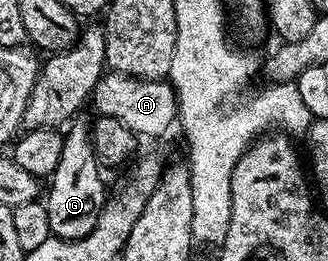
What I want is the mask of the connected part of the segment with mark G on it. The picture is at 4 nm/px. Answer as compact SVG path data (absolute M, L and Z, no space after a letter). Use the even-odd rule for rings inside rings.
M74 120L64 130L63 151L59 154L53 176L48 178L47 192L43 197L50 234L64 241L78 241L91 235L107 200L105 181L101 178L103 166L97 162L93 146L93 131L88 120L81 120Z

